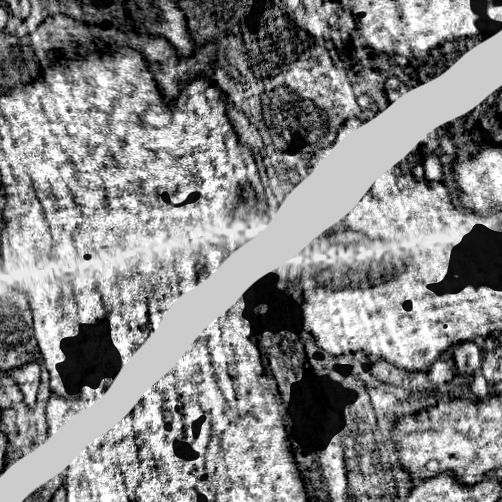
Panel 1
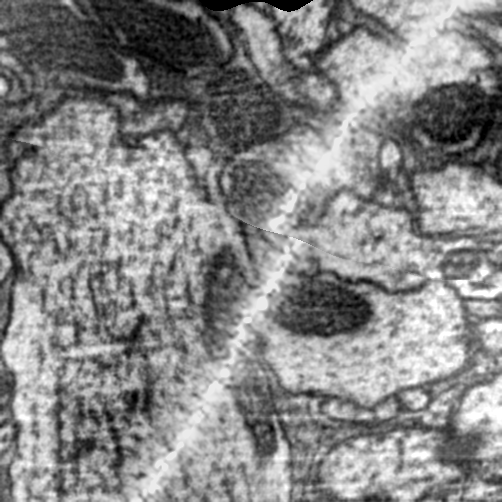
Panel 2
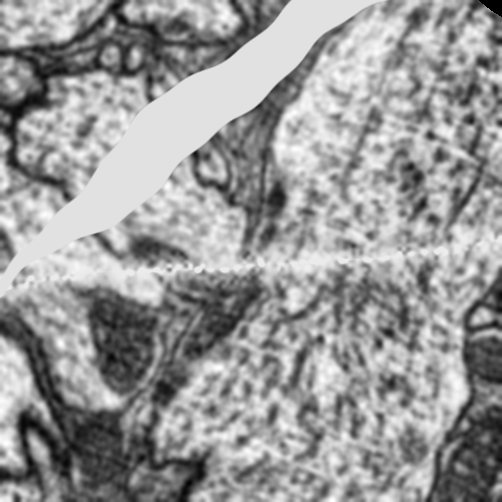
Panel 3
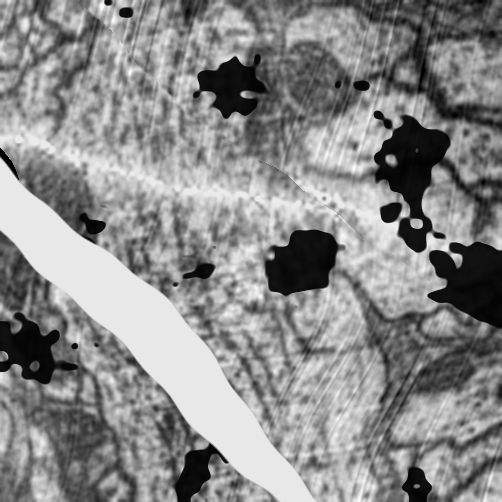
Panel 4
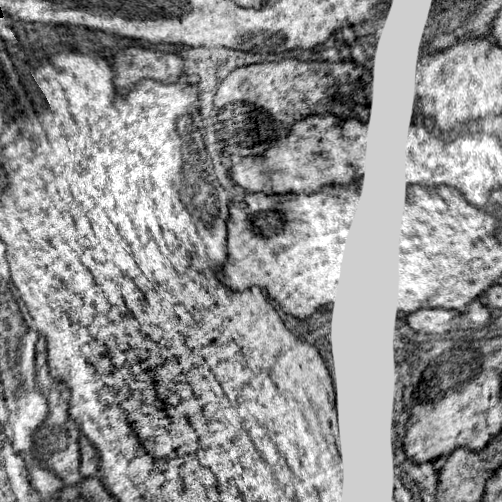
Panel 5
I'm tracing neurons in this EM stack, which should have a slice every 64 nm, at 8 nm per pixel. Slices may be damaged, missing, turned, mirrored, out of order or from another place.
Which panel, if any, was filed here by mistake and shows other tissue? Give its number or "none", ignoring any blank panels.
none

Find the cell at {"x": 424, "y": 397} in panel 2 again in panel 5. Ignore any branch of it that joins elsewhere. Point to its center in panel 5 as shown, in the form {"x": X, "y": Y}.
{"x": 499, "y": 296}

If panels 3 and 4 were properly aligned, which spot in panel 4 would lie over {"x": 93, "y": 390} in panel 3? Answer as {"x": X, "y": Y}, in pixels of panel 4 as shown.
{"x": 324, "y": 27}

